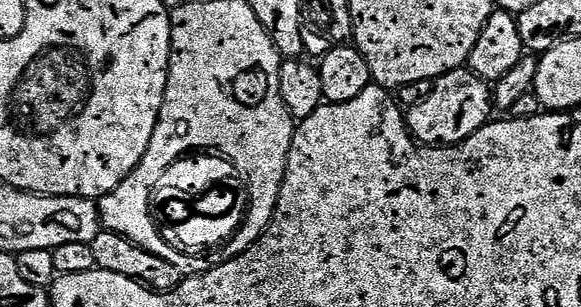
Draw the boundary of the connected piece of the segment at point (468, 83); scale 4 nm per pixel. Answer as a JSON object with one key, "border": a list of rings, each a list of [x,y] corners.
{"border":[[[462,66],[445,76],[437,77],[430,88],[433,89],[426,94],[425,101],[407,112],[407,123],[414,141],[430,146],[458,144],[471,138],[475,130],[490,123],[494,115],[492,112],[495,112],[490,85],[469,71],[468,67]]]}

